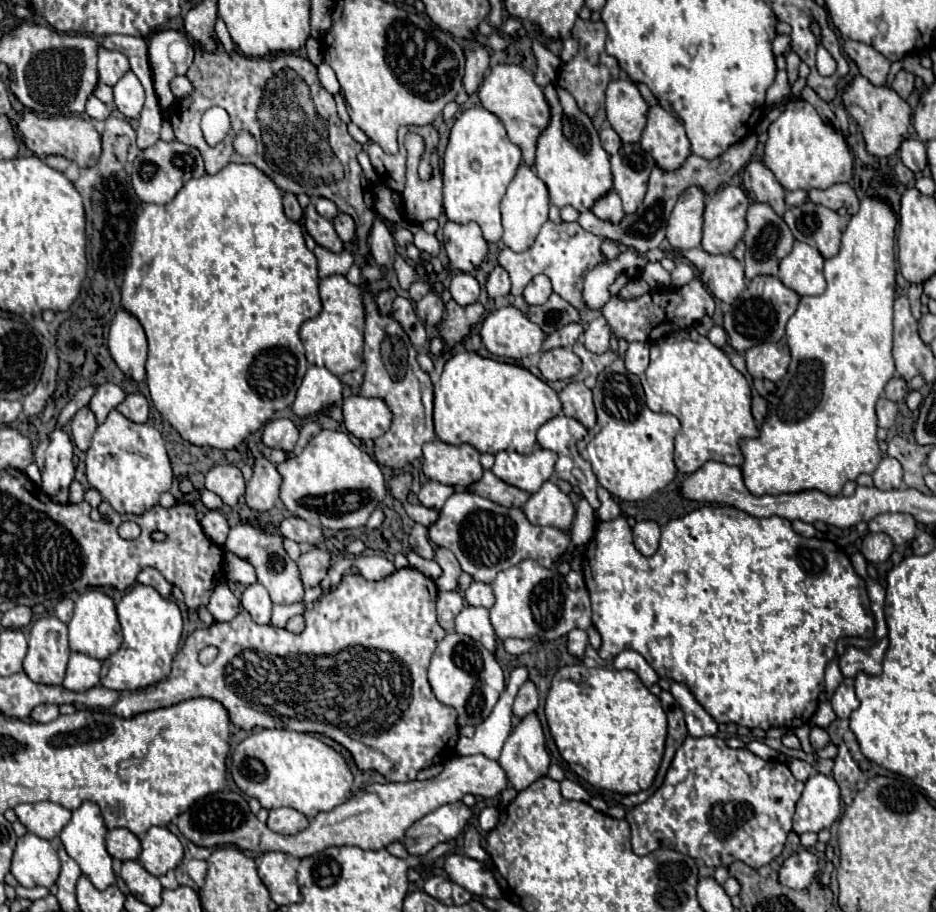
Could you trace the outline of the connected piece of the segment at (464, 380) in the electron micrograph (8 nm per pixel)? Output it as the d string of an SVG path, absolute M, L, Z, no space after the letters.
M460 351L450 357L444 365L440 381L434 385L434 429L436 437L450 445L472 445L480 453L498 453L498 451L516 451L532 453L536 445L536 431L548 419L556 417L562 411L558 393L522 367L508 363L498 363L494 359L484 359L472 351Z

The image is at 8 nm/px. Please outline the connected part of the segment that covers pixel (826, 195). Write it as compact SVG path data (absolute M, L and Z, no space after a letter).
M848 183L832 185L832 187L826 189L826 191L810 189L808 195L806 195L806 201L824 205L824 207L834 209L834 211L838 211L840 207L846 207L846 211L848 211L850 215L854 215L854 213L858 211L858 197L856 197L854 189L852 189Z

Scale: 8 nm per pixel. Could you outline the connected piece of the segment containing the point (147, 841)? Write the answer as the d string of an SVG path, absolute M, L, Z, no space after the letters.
M150 827L142 837L142 853L138 861L148 873L162 877L180 863L182 855L182 843L176 835L172 835L166 827Z

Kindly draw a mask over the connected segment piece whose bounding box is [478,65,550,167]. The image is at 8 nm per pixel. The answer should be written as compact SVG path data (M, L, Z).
M496 65L484 77L484 81L478 89L478 97L490 113L500 117L510 141L520 147L524 163L533 167L538 137L540 137L542 129L546 129L546 125L550 125L550 103L546 101L542 87L536 85L534 77L530 73L526 73L520 65Z

